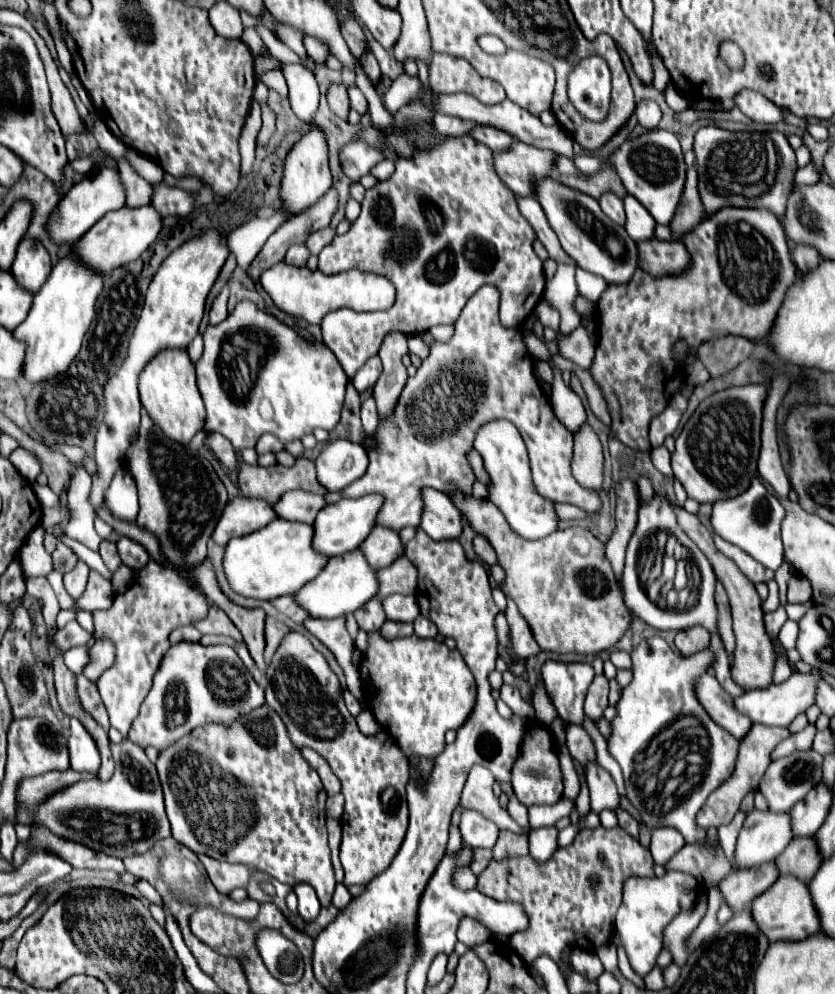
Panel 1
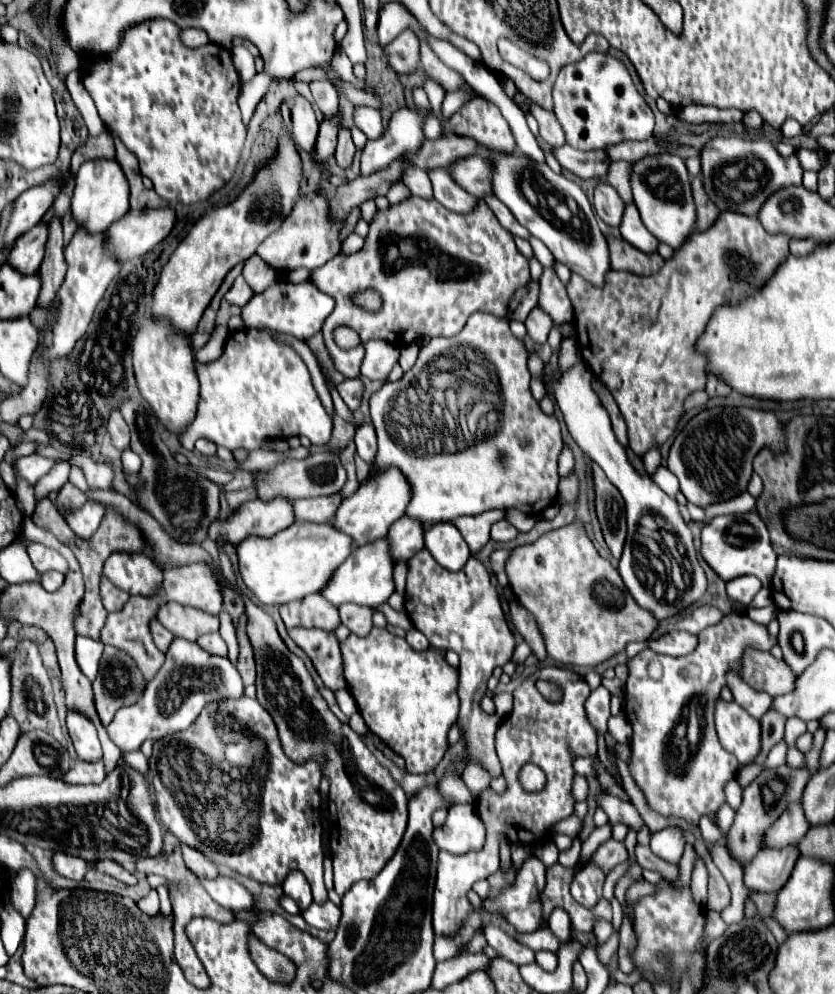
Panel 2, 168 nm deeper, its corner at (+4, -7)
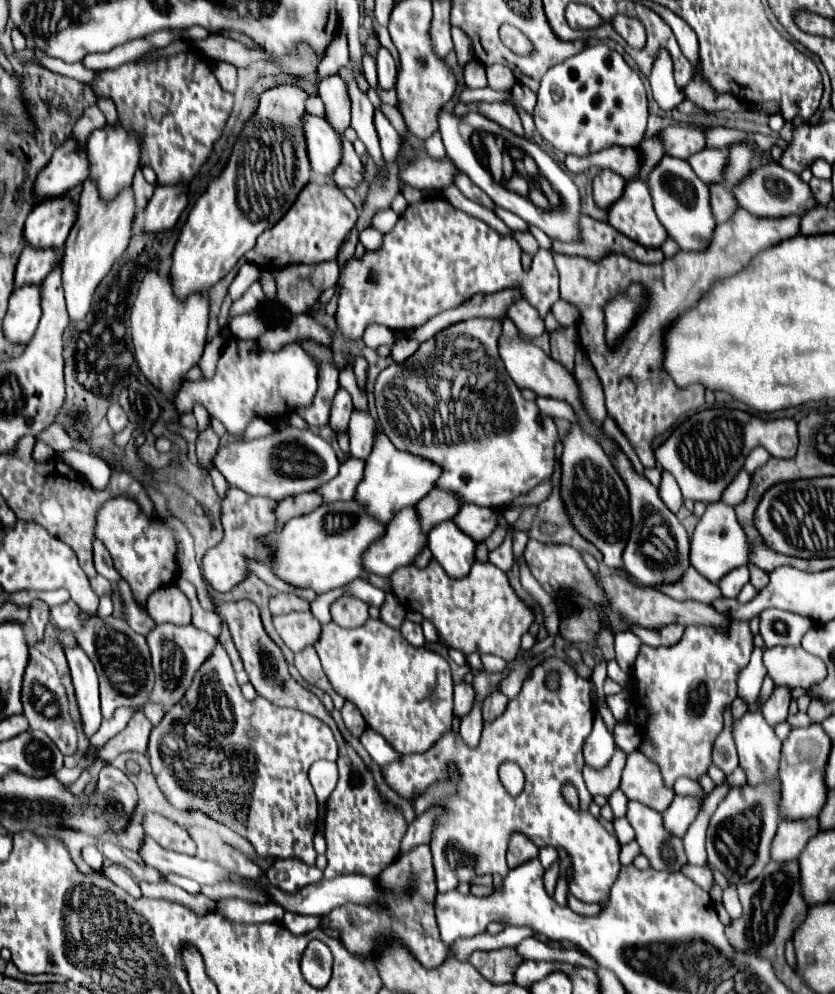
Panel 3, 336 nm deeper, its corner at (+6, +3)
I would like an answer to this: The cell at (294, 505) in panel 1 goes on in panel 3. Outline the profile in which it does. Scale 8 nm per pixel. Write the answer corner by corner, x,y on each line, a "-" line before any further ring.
356,457
346,459
342,463
342,469
336,475
336,479
332,479
330,483
326,483
318,489
318,493
324,497
324,503
354,499
354,491
356,491
358,483
362,481
364,467
366,467
364,459
356,459

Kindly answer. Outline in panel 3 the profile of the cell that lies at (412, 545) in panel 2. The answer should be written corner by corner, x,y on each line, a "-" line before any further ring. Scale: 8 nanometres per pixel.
444,489
430,491
416,505
424,531
434,529
442,521
454,519
454,515
460,511
460,507
462,507
462,497
454,491
444,491

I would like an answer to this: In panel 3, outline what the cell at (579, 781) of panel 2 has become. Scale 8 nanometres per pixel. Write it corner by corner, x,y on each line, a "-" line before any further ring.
616,749
606,767
602,767
602,769
594,769
590,765
584,767
584,781
586,781
590,795
610,797
610,793
614,789
618,789
626,758
627,755
622,750

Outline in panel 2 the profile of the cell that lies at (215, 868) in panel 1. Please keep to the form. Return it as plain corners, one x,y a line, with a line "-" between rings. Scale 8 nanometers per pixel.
182,845
182,855
184,855
184,863
186,867
190,867
198,877
218,877
218,869
212,861
208,861
202,853
198,853
196,849
190,849
186,845

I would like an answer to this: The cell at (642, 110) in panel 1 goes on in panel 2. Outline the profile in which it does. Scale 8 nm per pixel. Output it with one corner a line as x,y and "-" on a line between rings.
588,53
582,61
566,65
554,83
554,115
566,131
566,143
580,151
602,149
604,145
652,137
654,113
636,91
624,63
610,53

